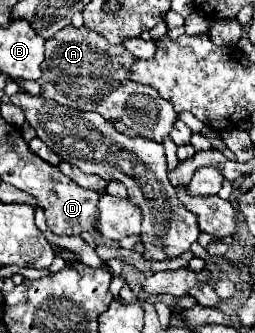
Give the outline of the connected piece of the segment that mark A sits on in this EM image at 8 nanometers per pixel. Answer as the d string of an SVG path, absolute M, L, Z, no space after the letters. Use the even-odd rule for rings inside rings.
M65 26L51 40L45 42L45 60L41 64L41 96L65 104L75 110L89 110L101 114L105 120L127 136L145 136L161 142L173 128L177 116L169 102L165 102L151 86L139 86L129 78L129 70L137 62L125 46L113 46L101 34L81 26Z

